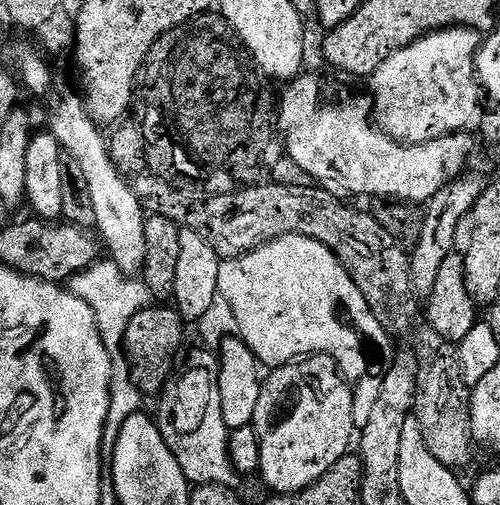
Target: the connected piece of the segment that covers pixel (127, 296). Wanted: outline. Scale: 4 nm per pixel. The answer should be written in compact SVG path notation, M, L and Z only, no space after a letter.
M109 258L95 261L84 271L72 276L67 282L67 288L93 310L94 317L97 318L98 332L106 348L111 351L111 401L106 427L117 434L123 423L141 410L142 404L139 403L145 399L144 393L133 377L131 365L123 351L123 343L125 330L129 330L129 322L152 303L150 290L142 279L135 276L129 277Z

